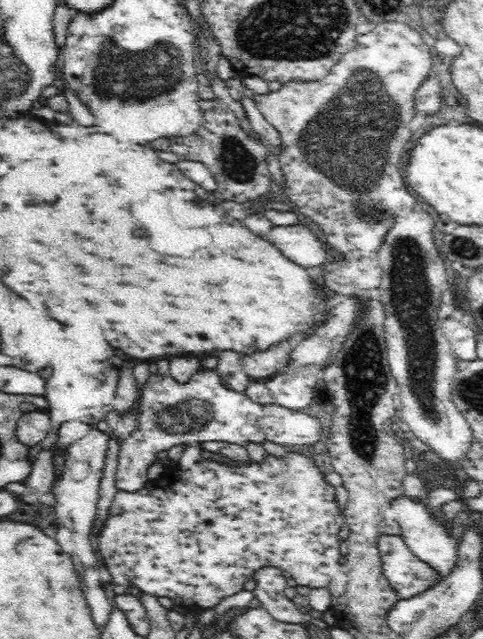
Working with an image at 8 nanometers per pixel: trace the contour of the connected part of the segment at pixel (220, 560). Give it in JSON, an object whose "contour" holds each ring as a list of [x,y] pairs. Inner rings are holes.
{"contour":[[[282,444],[282,447],[286,449],[285,456],[283,458],[278,458],[276,455],[270,455],[264,447],[258,447],[258,455],[249,455],[248,454],[248,463],[244,465],[244,463],[238,463],[238,461],[234,461],[234,459],[206,459],[201,460],[201,458],[198,460],[197,463],[194,463],[190,467],[190,469],[184,470],[180,468],[179,466],[172,466],[171,468],[165,468],[163,471],[163,476],[161,478],[158,478],[156,481],[148,481],[146,482],[138,491],[135,492],[128,492],[124,490],[118,490],[116,492],[116,495],[114,495],[114,501],[112,502],[112,507],[109,507],[110,517],[104,521],[104,527],[100,529],[97,539],[98,539],[98,550],[102,555],[102,562],[106,565],[106,568],[108,569],[108,572],[111,574],[111,585],[113,584],[120,584],[124,585],[127,589],[132,588],[138,588],[140,592],[144,592],[146,594],[150,594],[152,596],[156,597],[169,597],[175,605],[178,606],[186,606],[186,607],[208,607],[212,605],[217,605],[220,603],[221,599],[224,599],[224,597],[228,597],[228,595],[234,595],[234,593],[238,593],[238,591],[242,591],[244,589],[244,583],[248,581],[249,579],[253,578],[253,576],[256,574],[256,571],[260,569],[261,567],[276,567],[278,569],[281,569],[281,571],[286,571],[290,574],[290,578],[296,580],[297,585],[307,585],[310,588],[321,588],[326,587],[328,583],[330,583],[330,575],[328,575],[328,571],[336,571],[338,567],[340,567],[340,562],[338,562],[338,559],[340,559],[340,548],[338,541],[338,535],[336,535],[336,531],[332,533],[332,529],[326,529],[326,527],[332,527],[332,523],[334,525],[338,525],[338,523],[342,523],[342,509],[340,509],[340,506],[336,503],[335,498],[335,488],[334,486],[330,485],[330,479],[326,479],[326,471],[322,471],[322,461],[320,461],[317,457],[314,455],[314,451],[306,451],[306,447],[298,446],[286,446],[286,444]]]}

